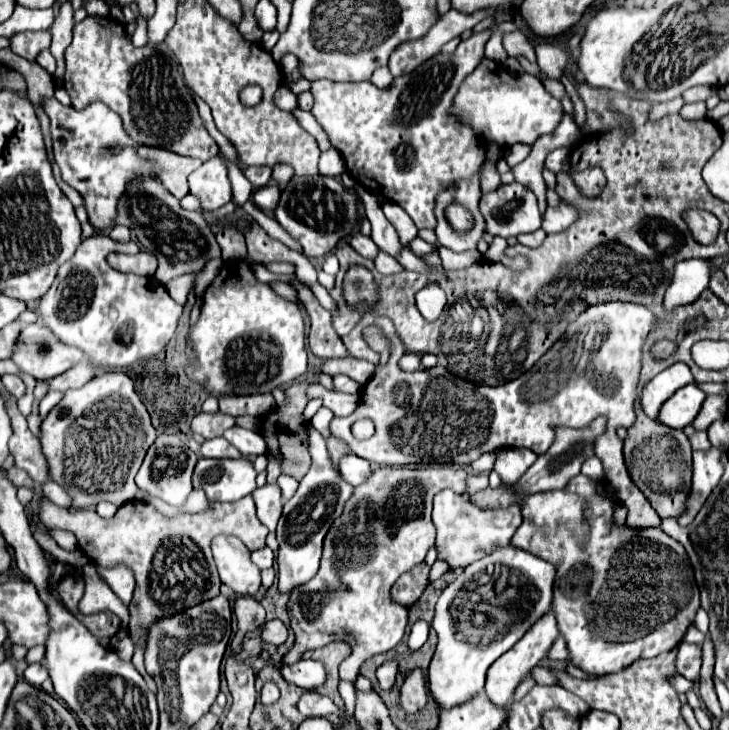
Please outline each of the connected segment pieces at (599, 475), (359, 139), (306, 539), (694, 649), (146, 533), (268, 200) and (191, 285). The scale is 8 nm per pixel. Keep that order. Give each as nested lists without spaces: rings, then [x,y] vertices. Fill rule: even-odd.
[[[595,457],[585,459],[585,463],[583,463],[581,471],[583,471],[583,475],[587,475],[587,477],[589,477],[589,479],[593,479],[593,481],[603,481],[603,479],[605,479],[603,465],[601,465],[601,461],[599,461],[599,459],[595,459]]]
[[[491,29],[473,33],[469,39],[459,43],[455,53],[449,55],[437,53],[409,75],[397,77],[387,89],[379,89],[371,81],[337,83],[337,81],[321,79],[311,83],[311,93],[315,97],[315,105],[311,113],[327,133],[331,145],[339,149],[339,153],[343,155],[349,175],[353,179],[361,177],[371,181],[371,185],[377,189],[375,193],[381,195],[383,199],[401,205],[419,229],[435,229],[437,219],[433,209],[437,195],[455,181],[469,179],[471,175],[475,175],[485,161],[485,149],[481,147],[479,137],[469,127],[453,119],[449,115],[449,107],[453,105],[455,91],[459,89],[463,79],[469,73],[473,73],[473,69],[483,59],[483,49],[489,37],[491,37]]]
[[[315,429],[311,431],[309,453],[313,457],[313,465],[311,465],[309,473],[301,479],[301,485],[295,491],[295,495],[285,503],[281,521],[277,525],[279,593],[291,593],[295,587],[307,583],[315,575],[315,571],[319,569],[323,537],[327,535],[331,523],[339,517],[345,501],[353,493],[353,487],[341,477],[341,473],[337,473],[331,467],[329,455],[325,451],[325,439]]]
[[[683,641],[677,647],[677,673],[695,683],[699,679],[699,669],[701,669],[701,647]]]
[[[247,495],[235,503],[213,503],[211,509],[197,515],[185,515],[187,523],[181,517],[167,519],[163,517],[153,505],[143,501],[129,501],[111,519],[101,519],[91,509],[65,509],[49,499],[45,499],[45,517],[39,517],[39,521],[45,527],[55,529],[67,529],[73,531],[79,543],[79,549],[99,567],[115,567],[125,565],[133,571],[137,587],[133,595],[135,603],[135,617],[129,623],[129,637],[135,643],[135,655],[133,665],[141,671],[145,677],[149,689],[155,693],[155,681],[147,675],[143,665],[143,653],[147,645],[147,631],[151,629],[151,623],[155,619],[171,617],[179,611],[185,611],[187,607],[193,607],[201,601],[213,599],[219,595],[219,575],[215,563],[211,563],[211,549],[209,543],[215,535],[237,535],[249,551],[265,547],[265,535],[269,533],[263,523],[259,523],[255,515],[255,503],[253,497]],[[183,519],[183,523],[179,523]],[[199,543],[199,547],[195,545]],[[183,547],[183,553],[181,553]]]
[[[265,185],[253,193],[253,201],[261,211],[265,211],[267,215],[273,215],[273,211],[279,203],[279,195],[281,195],[279,185]]]
[[[183,275],[183,277],[175,277],[175,279],[171,279],[167,285],[167,291],[169,291],[169,295],[177,301],[177,303],[181,303],[181,305],[185,305],[185,301],[187,301],[187,295],[195,289],[195,279],[193,279],[193,275]]]

